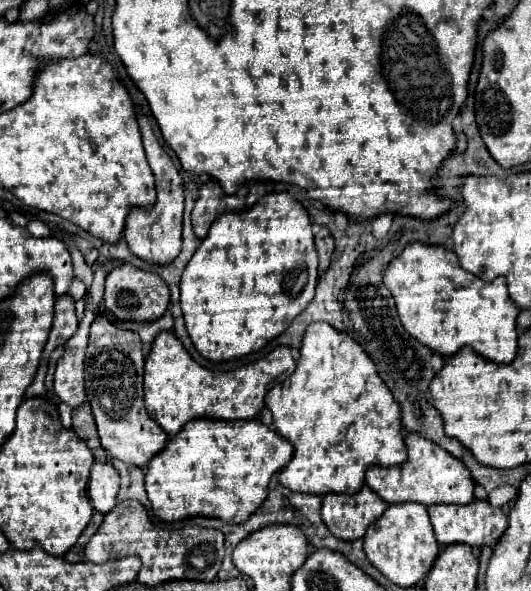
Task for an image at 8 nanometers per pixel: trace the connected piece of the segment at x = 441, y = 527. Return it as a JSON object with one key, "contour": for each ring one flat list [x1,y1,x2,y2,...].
{"contour":[[474,500,466,506,452,506,452,504,430,506,428,514,440,546,450,546,450,544,468,544,476,548,494,546,508,528,508,518,502,512,502,508,496,508,490,502,482,502,482,500]]}

